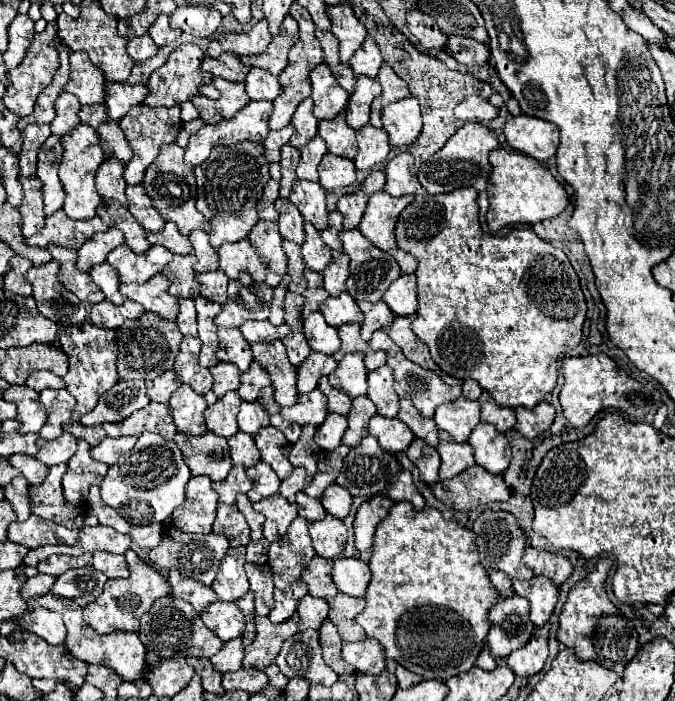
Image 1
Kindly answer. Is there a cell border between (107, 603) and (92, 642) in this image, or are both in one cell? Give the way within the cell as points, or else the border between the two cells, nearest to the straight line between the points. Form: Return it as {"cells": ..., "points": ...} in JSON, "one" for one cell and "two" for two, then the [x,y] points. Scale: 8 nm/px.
{"cells":"two","points":[[83,608],[83,619],[85,620],[85,623],[87,623],[87,625],[90,625],[97,633],[100,633],[101,635],[119,631],[138,632]]}

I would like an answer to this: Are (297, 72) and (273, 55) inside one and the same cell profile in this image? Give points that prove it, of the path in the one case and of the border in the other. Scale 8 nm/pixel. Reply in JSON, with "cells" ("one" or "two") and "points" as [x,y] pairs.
{"cells":"two","points":[[278,76],[287,67],[289,53],[300,37],[298,21],[295,21],[293,16],[289,14]]}

